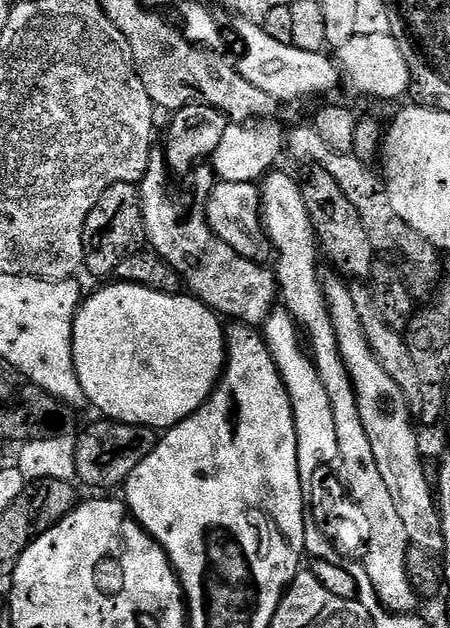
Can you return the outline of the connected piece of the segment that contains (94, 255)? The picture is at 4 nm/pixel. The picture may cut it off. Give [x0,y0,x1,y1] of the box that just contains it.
[83,183,145,279]

